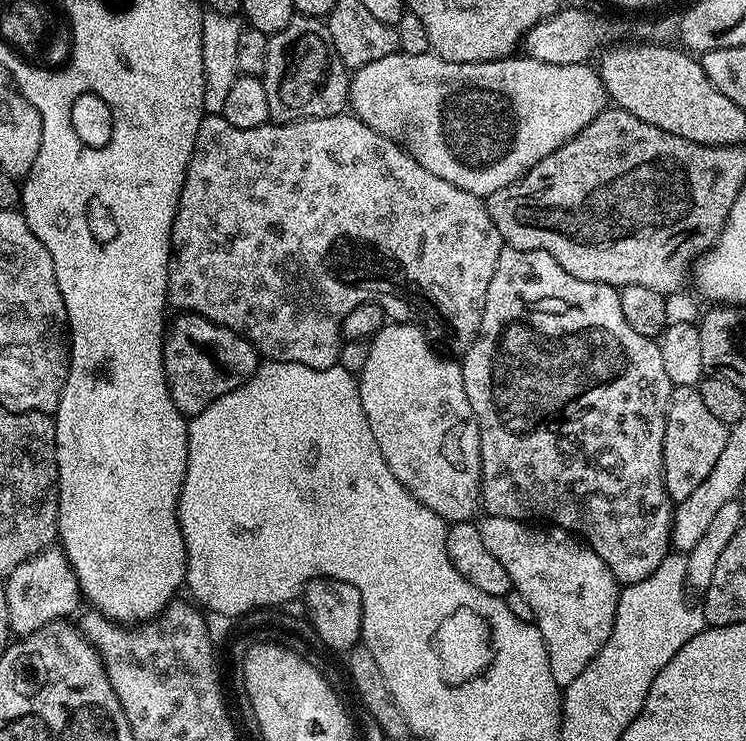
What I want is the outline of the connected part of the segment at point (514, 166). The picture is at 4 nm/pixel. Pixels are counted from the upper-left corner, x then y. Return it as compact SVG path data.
M398 50L386 58L378 58L378 62L370 62L366 66L355 69L348 82L348 104L351 115L359 118L366 126L370 126L370 130L374 130L400 145L419 164L426 166L426 170L430 174L438 174L438 178L446 178L446 182L481 198L492 196L498 190L510 186L514 181L521 180L539 160L554 154L554 150L558 150L567 140L576 137L599 112L604 111L608 103L608 92L604 88L600 73L591 63L554 66L550 62L533 60L527 54L513 54L505 56L502 60L488 60L477 64L459 64L444 60L431 51L422 54L406 54Z

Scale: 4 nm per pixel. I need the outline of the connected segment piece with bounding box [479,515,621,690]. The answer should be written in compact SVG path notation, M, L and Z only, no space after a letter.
M485 515L483 519L479 521L482 542L486 542L490 554L494 554L494 558L498 558L502 566L506 566L506 574L510 574L513 589L530 602L536 629L546 642L550 674L554 674L554 682L558 682L560 689L567 689L568 684L574 682L574 678L578 678L582 670L586 670L588 663L610 638L614 630L621 585L617 584L612 576L610 566L606 566L606 562L602 562L602 558L598 558L598 554L594 554L594 550L588 547L587 543L581 542L566 528L539 528L536 525L539 523L505 516Z

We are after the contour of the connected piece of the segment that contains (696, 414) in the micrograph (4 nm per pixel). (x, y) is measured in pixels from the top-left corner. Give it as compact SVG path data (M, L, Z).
M673 387L666 414L666 438L662 446L664 485L674 502L690 498L690 494L710 475L714 464L726 450L729 425L718 422L702 402L699 387Z

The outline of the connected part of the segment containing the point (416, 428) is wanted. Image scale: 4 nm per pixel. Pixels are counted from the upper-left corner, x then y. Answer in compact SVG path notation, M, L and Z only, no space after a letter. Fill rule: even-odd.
M385 323L370 343L365 368L358 373L360 397L370 430L374 430L374 438L378 438L378 450L382 450L386 466L390 466L390 474L394 474L394 478L398 478L398 482L402 482L402 486L406 486L406 490L422 502L422 506L434 510L434 514L441 516L445 522L472 520L476 508L478 512L482 504L480 431L474 410L470 410L470 398L466 398L460 364L437 351L425 329L415 324Z

